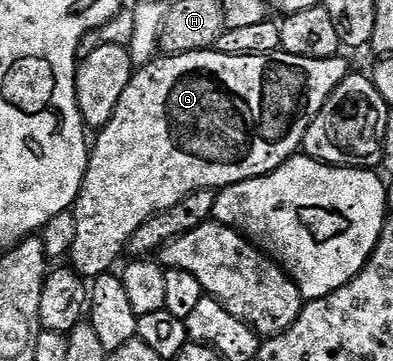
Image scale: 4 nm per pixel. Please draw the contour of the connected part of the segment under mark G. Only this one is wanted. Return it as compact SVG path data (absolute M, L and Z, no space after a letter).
M215 48L183 53L177 57L160 55L141 65L133 72L126 91L122 91L122 99L118 99L118 107L114 107L114 115L110 123L106 123L104 129L95 134L94 144L88 155L88 170L84 176L84 182L80 188L80 194L76 197L74 212L78 227L74 234L74 247L70 254L71 268L75 269L85 279L95 279L102 273L107 273L113 268L112 264L121 256L125 256L128 240L146 219L158 215L158 211L166 211L166 207L174 207L178 199L186 199L195 189L224 189L227 185L233 185L239 181L249 181L255 177L265 177L272 173L284 161L297 156L298 150L304 144L304 136L310 127L310 123L322 111L326 99L346 79L350 72L348 61L344 55L327 57L326 59L302 59L302 55L290 55L283 51L267 53L266 55L242 55L232 57L228 53L217 53Z

